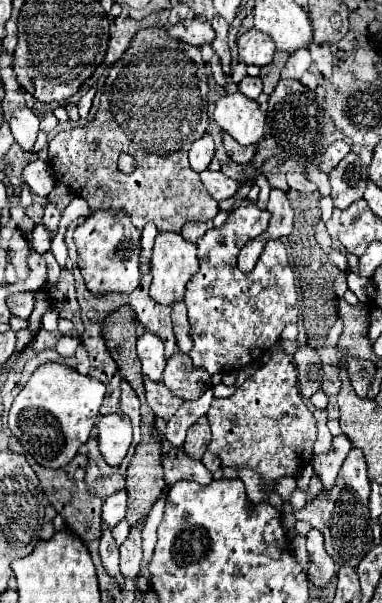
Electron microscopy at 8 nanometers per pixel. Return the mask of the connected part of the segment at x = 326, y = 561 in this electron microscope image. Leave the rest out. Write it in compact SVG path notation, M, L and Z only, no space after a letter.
M309 530L307 538L307 552L309 552L309 570L307 570L307 578L309 582L313 582L315 586L327 586L327 582L331 580L331 576L335 574L335 562L333 558L329 558L329 554L325 552L325 544L323 544L323 536L317 530Z

